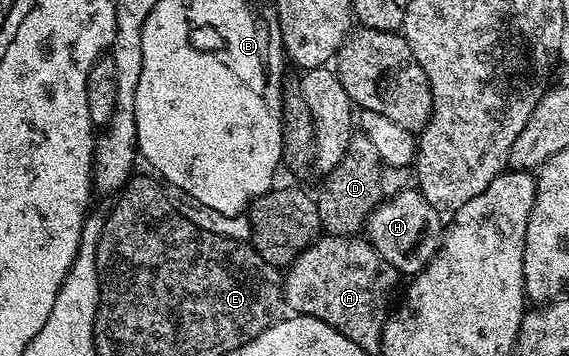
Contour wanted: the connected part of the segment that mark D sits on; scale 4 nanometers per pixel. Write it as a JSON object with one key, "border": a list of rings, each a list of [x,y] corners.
{"border":[[[361,130],[355,131],[348,142],[344,158],[336,162],[331,172],[325,173],[326,185],[323,186],[322,193],[317,193],[316,196],[323,233],[354,238],[365,229],[366,219],[384,199],[380,186],[383,167],[376,154],[376,146],[372,146],[372,141]]]}

